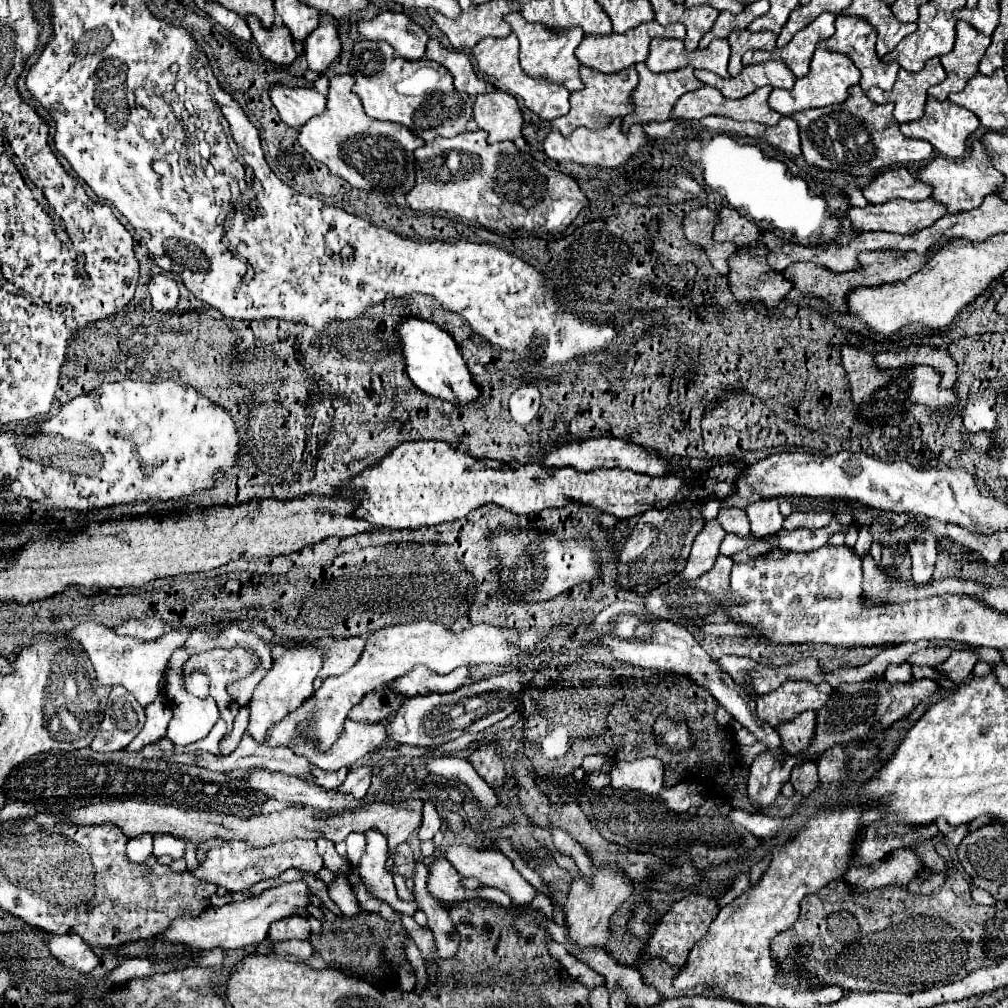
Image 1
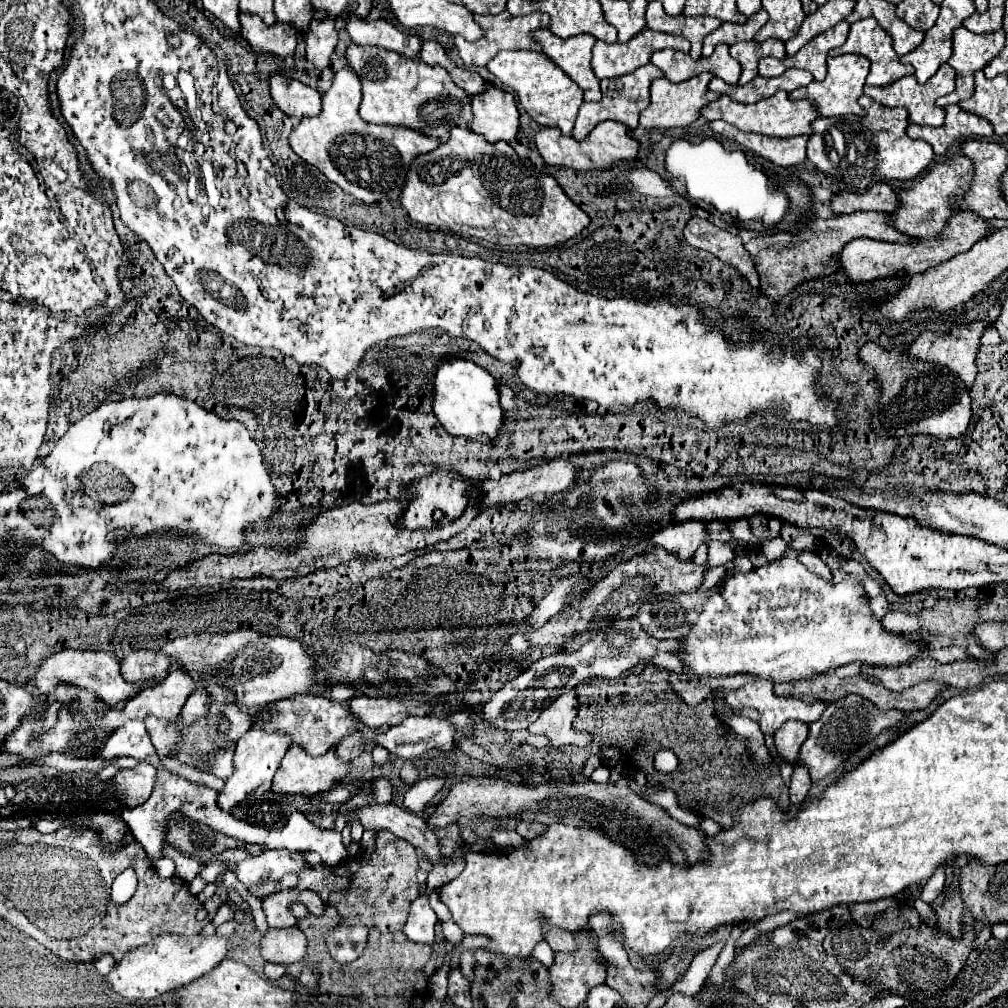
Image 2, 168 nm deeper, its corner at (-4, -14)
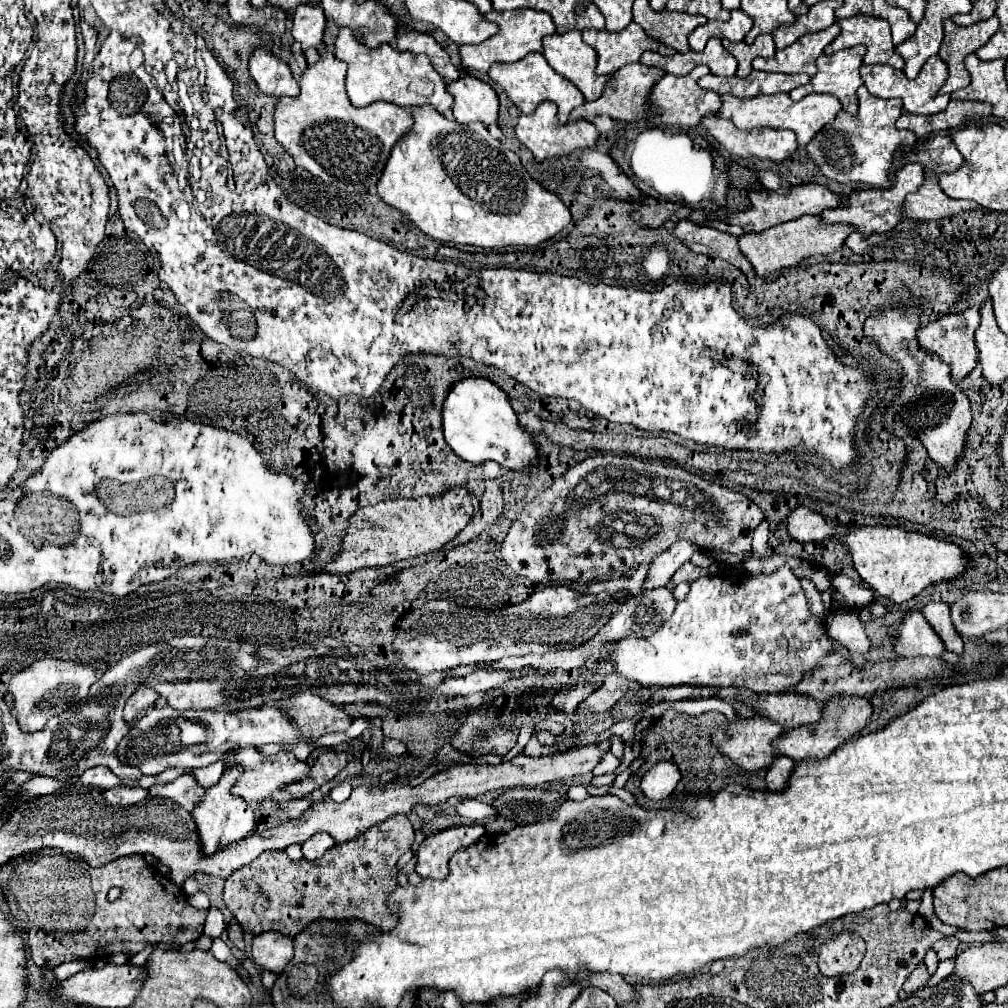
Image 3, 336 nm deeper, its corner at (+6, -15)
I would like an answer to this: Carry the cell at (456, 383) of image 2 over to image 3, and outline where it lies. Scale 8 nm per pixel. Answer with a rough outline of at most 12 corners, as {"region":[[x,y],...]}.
{"region":[[467,378],[443,404],[443,432],[471,464],[539,464],[509,396]]}

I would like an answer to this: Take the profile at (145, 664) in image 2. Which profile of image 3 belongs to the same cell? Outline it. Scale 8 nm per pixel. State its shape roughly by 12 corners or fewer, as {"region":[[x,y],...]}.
{"region":[[139,686],[123,710],[125,724],[153,706],[159,694]]}

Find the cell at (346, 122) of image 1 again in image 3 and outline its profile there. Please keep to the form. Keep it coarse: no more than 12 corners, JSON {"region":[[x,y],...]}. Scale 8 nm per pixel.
{"region":[[347,64],[307,66],[275,104],[275,138],[323,182],[371,192],[413,126],[389,102],[353,108]]}

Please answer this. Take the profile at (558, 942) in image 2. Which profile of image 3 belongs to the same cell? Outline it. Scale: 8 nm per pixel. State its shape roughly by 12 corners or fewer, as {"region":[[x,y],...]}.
{"region":[[591,974],[591,986],[611,994],[619,1006],[637,1000],[619,974]]}

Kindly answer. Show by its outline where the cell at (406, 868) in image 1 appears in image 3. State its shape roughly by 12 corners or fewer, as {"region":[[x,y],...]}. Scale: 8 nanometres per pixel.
{"region":[[397,814],[321,860],[263,852],[225,880],[253,936],[313,918],[391,930],[413,826]]}

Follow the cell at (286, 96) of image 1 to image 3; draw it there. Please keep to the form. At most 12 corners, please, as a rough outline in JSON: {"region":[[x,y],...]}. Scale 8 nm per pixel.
{"region":[[267,48],[249,56],[249,72],[261,92],[297,96],[289,66]]}

